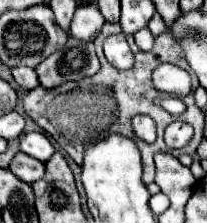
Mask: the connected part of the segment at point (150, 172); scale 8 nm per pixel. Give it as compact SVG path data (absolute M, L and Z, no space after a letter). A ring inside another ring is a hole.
M105 22L103 30L99 32L99 36L95 38L95 50L97 50L97 56L101 60L101 70L91 76L91 78L85 78L85 80L79 80L79 82L65 82L57 88L33 88L29 92L25 92L23 96L23 110L25 114L37 122L51 138L57 140L57 144L77 162L81 164L83 160L83 148L85 144L91 144L95 140L101 140L113 132L121 132L123 136L129 136L137 142L139 150L141 150L141 156L143 156L143 182L149 184L153 182L155 178L155 164L153 164L153 154L155 152L169 152L169 148L165 146L163 142L163 130L175 122L175 120L181 120L179 116L171 116L167 110L163 110L159 106L159 98L165 98L169 94L163 94L159 92L155 86L153 86L153 80L151 80L151 74L153 70L163 64L163 62L171 62L183 70L191 70L187 60L185 60L185 54L183 50L179 48L177 40L173 38L173 34L167 30L165 34L161 34L159 38L155 38L155 48L151 52L143 52L137 48L133 36L127 36L127 42L135 54L135 66L133 70L115 70L105 54L103 54L103 42L107 36L111 34L117 34L121 32L121 26L119 24L111 24L111 22ZM137 114L147 114L151 116L155 122L157 122L157 140L153 144L147 144L143 140L137 138L137 134L133 132L131 128L131 118L137 116Z

